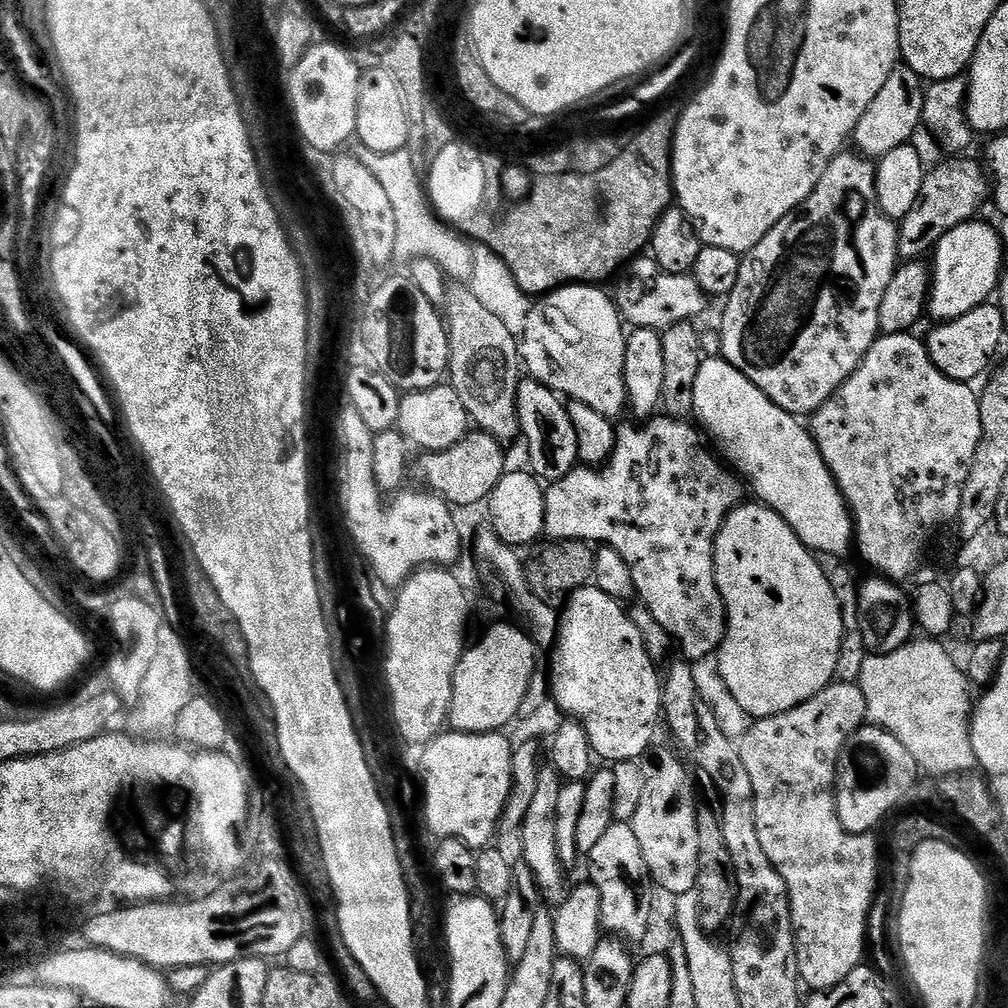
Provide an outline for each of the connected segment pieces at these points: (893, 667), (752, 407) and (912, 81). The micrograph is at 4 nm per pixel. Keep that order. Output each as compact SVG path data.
M913 638L893 652L870 654L862 666L859 686L866 698L868 720L884 728L914 758L917 769L929 772L933 778L953 776L959 772L972 772L977 767L970 721L974 711L974 696L968 693L970 681L965 669L952 661L952 656L936 638Z
M706 358L702 362L698 379L694 382L694 416L695 419L700 419L699 427L707 433L710 440L712 435L711 443L715 451L747 481L751 491L753 488L760 495L757 496L759 503L773 508L813 554L825 552L828 556L844 556L848 551L853 551L853 516L848 503L844 500L840 487L836 485L828 463L822 458L816 439L805 425L804 428L800 425L803 423L797 417L782 410L782 406L762 394L762 390L758 390L758 386L754 386L754 382L746 378L746 374L742 374L723 358Z
M898 66L886 78L886 86L878 90L878 98L866 106L866 114L858 122L854 133L855 151L869 158L879 158L890 154L890 150L898 150L898 146L909 143L916 131L921 131L923 118L923 102L926 89L925 81L906 66Z

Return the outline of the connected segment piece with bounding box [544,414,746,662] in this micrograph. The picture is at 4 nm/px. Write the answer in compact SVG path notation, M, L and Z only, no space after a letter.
M660 414L649 419L643 426L632 424L626 425L625 428L622 426L616 428L616 445L612 451L612 457L604 461L602 466L577 466L572 469L570 474L566 474L566 478L553 480L547 485L544 493L544 501L546 502L545 533L553 541L581 540L591 542L596 546L607 546L618 550L618 554L622 554L622 558L626 558L626 566L630 566L630 574L634 578L639 603L645 604L650 610L650 614L654 614L654 618L658 618L658 622L662 622L662 626L671 634L678 648L684 651L685 657L683 656L683 659L688 662L695 662L707 656L716 656L719 653L720 644L724 640L724 631L728 628L728 615L724 612L722 594L716 585L716 536L720 533L721 526L724 525L724 519L734 509L745 503L745 481L731 467L725 466L717 459L713 449L706 443L705 437L695 427L692 429L688 422L673 420L671 416Z

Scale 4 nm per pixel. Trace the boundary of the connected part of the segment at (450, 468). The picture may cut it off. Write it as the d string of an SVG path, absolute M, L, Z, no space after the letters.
M479 430L469 431L457 444L450 446L441 452L424 452L421 460L414 464L414 476L421 480L423 487L431 492L433 496L440 496L449 506L457 509L468 508L471 504L483 505L488 497L492 495L494 486L498 486L500 479L504 477L506 465L504 465L505 445L494 439L490 434Z

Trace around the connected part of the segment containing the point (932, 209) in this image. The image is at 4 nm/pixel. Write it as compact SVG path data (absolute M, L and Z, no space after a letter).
M956 156L946 160L925 173L921 193L913 209L906 214L906 218L899 221L899 257L903 261L921 259L955 226L973 219L987 196L989 199L990 180L982 164L980 166L970 156Z

